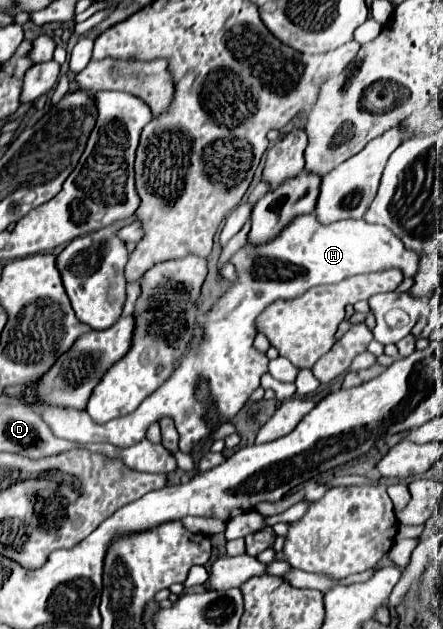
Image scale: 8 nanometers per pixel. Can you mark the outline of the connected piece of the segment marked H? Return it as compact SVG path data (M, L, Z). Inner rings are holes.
M307 213L307 215L299 215L295 217L295 221L291 221L275 239L263 243L263 245L251 245L249 241L245 241L245 245L241 245L235 255L231 257L231 263L235 265L237 271L237 279L229 285L229 289L211 305L209 311L199 313L195 327L201 329L201 339L199 345L193 347L193 339L189 343L189 351L187 355L181 357L181 361L177 363L175 371L171 373L171 377L159 387L155 389L133 413L113 419L105 425L95 423L87 411L75 411L75 409L63 409L63 407L43 407L43 421L51 427L51 431L57 437L69 439L69 441L77 441L77 443L111 443L115 447L127 449L139 441L143 441L147 429L151 423L161 421L163 417L171 417L175 421L175 429L179 433L179 451L183 453L191 453L195 449L197 443L201 443L209 433L209 421L207 421L207 413L209 413L209 405L215 405L217 411L217 423L225 423L229 419L233 419L239 409L245 405L245 401L249 399L249 395L259 387L261 375L267 373L267 363L269 359L259 353L257 349L253 349L253 339L255 339L255 317L275 299L293 299L297 295L303 295L303 291L315 287L315 285L331 285L331 283L339 283L347 277L359 275L359 273L373 273L373 271L383 271L383 269L401 269L405 277L413 277L419 269L419 255L411 249L407 249L403 245L403 241L399 241L399 237L395 237L391 231L387 231L387 227L383 225L371 225L363 219L343 219L343 221L335 221L329 225L321 225L315 217L315 213ZM205 381L207 383L207 397L199 399L197 397L197 387L199 383Z

